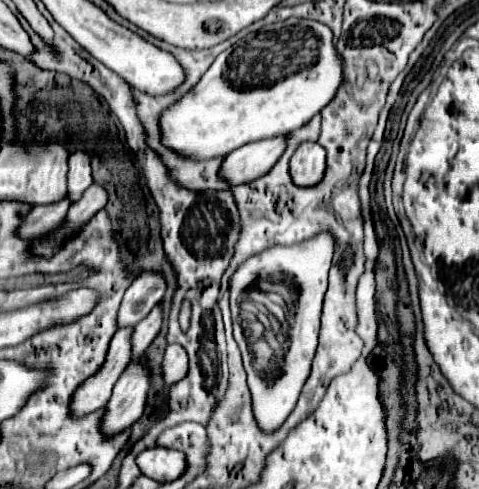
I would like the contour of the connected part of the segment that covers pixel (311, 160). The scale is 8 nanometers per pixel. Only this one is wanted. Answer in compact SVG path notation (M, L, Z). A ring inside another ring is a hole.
M304 142L290 160L290 176L296 186L316 186L324 178L326 150L318 142Z

